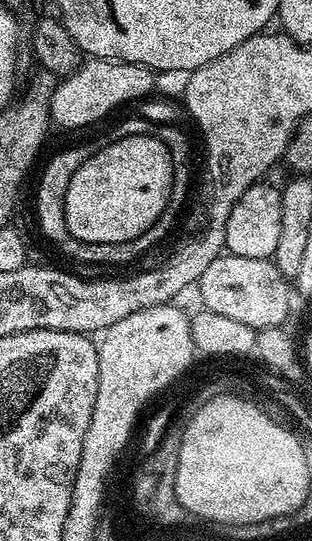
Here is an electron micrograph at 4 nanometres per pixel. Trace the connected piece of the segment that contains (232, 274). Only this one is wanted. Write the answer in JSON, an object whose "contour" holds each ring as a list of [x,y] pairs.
{"contour":[[[225,252],[206,271],[202,271],[198,282],[200,297],[204,300],[203,308],[210,312],[218,312],[219,315],[226,315],[227,318],[236,319],[257,331],[264,328],[283,326],[284,320],[288,317],[288,289],[290,293],[290,281],[278,271],[276,262],[271,259],[246,259],[242,255],[234,255]]]}

